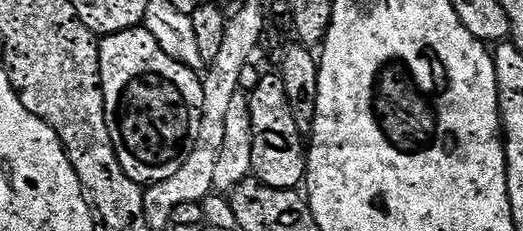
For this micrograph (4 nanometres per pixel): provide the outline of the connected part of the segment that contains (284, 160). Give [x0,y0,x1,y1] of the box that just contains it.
[249,73,307,188]

